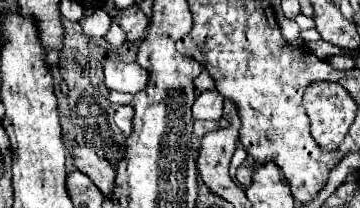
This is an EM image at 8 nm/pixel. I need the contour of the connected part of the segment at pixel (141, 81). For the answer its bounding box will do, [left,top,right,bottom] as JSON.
[104,60,150,94]

